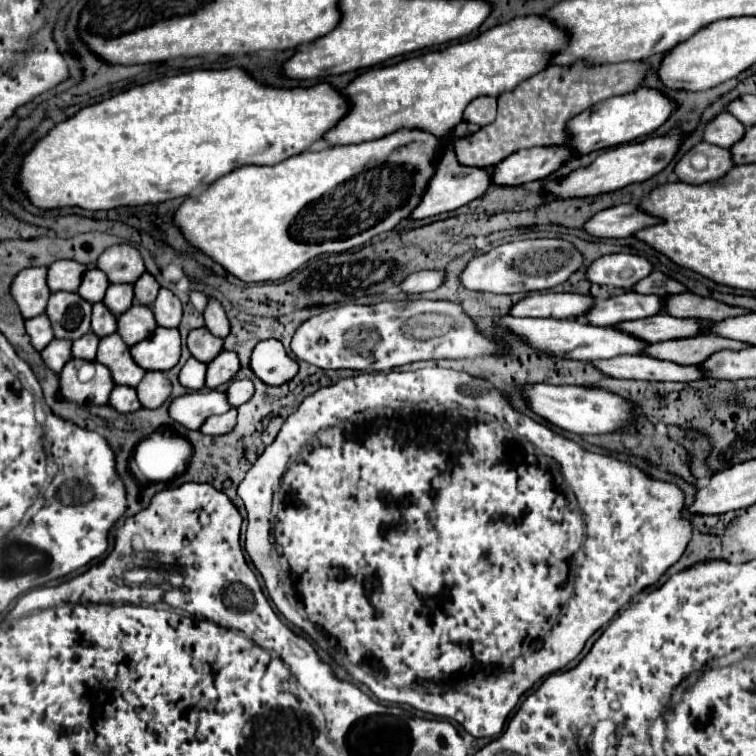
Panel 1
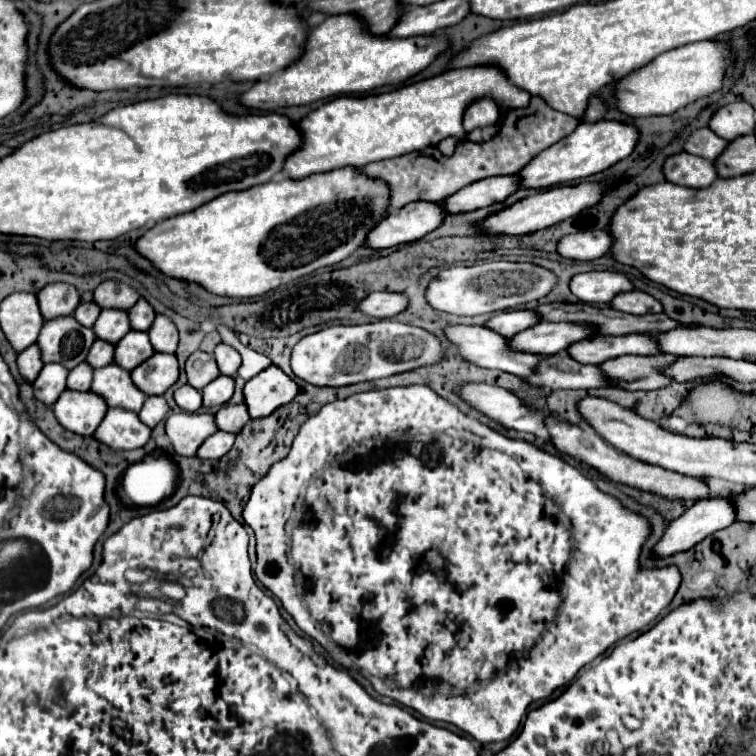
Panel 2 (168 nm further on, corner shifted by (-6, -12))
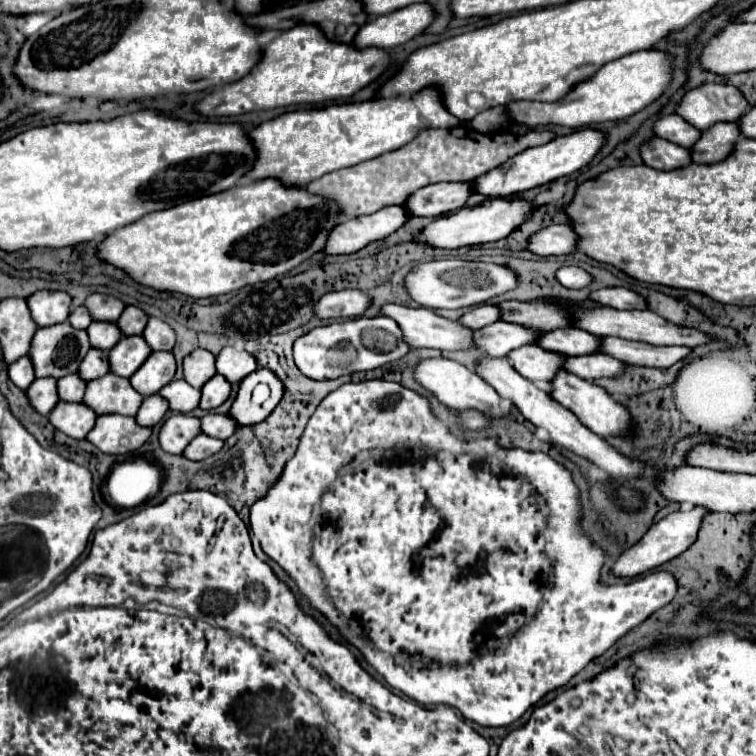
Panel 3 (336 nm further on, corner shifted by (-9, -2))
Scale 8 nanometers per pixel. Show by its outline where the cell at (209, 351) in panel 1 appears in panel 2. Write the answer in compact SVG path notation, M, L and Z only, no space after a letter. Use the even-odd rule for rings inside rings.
M194 352L190 356L190 360L186 360L186 376L188 376L188 384L202 390L206 384L210 384L214 378L220 376L216 362L210 354L206 352Z

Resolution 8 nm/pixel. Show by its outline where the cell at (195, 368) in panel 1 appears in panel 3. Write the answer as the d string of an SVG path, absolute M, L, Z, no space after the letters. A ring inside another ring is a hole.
M173 380L169 382L163 390L159 390L159 394L169 400L169 408L181 414L187 414L191 410L195 410L199 406L201 400L201 390L191 388L185 380Z

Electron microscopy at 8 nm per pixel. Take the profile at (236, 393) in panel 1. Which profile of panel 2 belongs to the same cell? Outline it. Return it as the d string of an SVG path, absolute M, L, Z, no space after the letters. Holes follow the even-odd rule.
M226 404L216 412L214 422L216 422L218 430L238 434L240 428L244 428L244 424L248 422L248 410L244 408L244 404L238 404L238 406Z

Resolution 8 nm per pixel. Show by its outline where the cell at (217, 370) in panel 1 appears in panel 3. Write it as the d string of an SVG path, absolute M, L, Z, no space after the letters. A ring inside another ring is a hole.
M215 374L215 376L201 388L201 392L203 392L203 396L201 396L199 408L203 408L203 410L213 410L213 408L221 406L221 404L229 398L231 384L229 384L221 374Z

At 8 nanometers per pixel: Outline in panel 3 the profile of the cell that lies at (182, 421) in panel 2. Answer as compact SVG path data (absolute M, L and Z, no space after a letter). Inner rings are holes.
M173 414L159 432L161 448L171 454L183 454L187 444L199 434L199 424L201 420L193 414Z

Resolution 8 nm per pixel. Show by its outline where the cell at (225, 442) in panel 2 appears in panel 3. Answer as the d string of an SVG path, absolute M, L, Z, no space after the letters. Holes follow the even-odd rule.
M199 434L199 436L191 442L191 446L187 446L187 450L185 450L183 454L185 454L185 458L189 458L189 460L203 460L203 458L219 452L221 448L223 448L223 440L211 438L211 436L207 436L207 434Z

